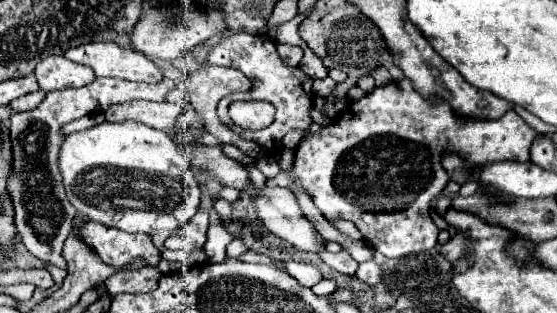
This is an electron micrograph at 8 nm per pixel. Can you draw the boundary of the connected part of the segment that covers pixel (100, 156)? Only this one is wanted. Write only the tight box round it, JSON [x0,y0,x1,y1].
[60,120,200,250]

